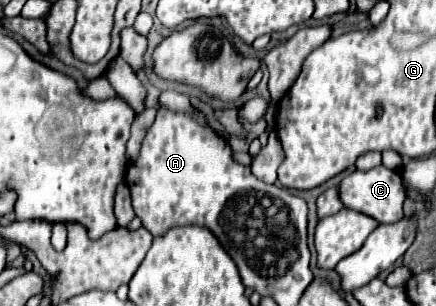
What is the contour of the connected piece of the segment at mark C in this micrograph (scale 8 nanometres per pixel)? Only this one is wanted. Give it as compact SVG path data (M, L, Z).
M384 165L370 171L354 171L340 183L340 199L344 207L374 217L378 223L394 223L402 219L402 203L406 199L406 185L398 171L386 169Z

